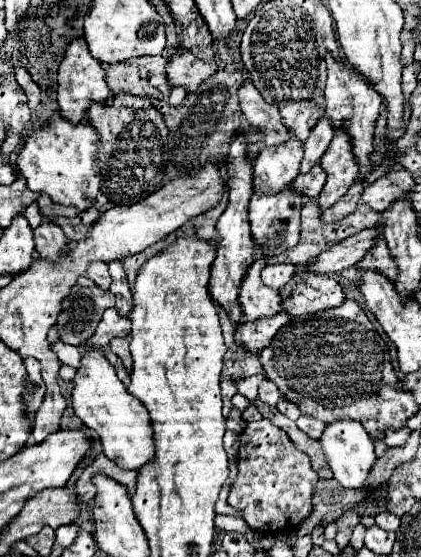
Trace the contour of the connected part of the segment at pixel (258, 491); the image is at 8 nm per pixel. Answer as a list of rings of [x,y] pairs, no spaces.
[[[263,418],[249,422],[239,436],[239,474],[229,492],[227,504],[243,514],[243,520],[261,534],[287,532],[297,528],[311,512],[311,496],[317,484],[317,472],[311,468],[309,456],[301,452],[289,436]]]

